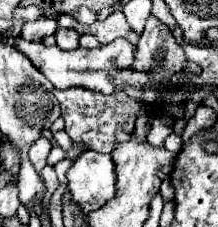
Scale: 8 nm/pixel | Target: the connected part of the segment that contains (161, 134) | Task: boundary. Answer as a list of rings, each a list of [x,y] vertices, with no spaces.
[[[153,118],[153,124],[151,124],[151,130],[147,134],[147,140],[153,144],[153,146],[163,146],[165,138],[173,132],[173,128],[169,128],[169,124],[165,124],[165,120],[157,120]]]

